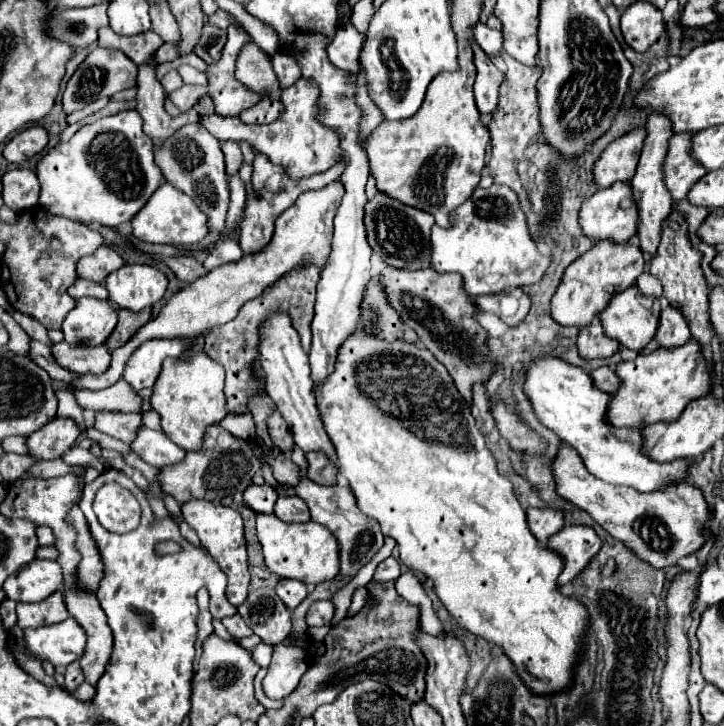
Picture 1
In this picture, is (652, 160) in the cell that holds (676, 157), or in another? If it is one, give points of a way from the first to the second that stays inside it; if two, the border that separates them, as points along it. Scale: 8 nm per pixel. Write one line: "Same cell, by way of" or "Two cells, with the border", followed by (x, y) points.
Two cells, with the border (672, 133), (672, 138), (667, 144), (667, 153), (666, 158), (663, 160), (662, 173), (663, 184), (675, 202)

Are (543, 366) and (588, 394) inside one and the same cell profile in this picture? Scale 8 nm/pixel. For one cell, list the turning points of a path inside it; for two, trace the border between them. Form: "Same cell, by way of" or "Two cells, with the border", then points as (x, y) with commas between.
Same cell, by way of (561, 395)

